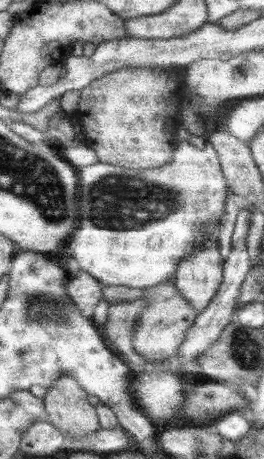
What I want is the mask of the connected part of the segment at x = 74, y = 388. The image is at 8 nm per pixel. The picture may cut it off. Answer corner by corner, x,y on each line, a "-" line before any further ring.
61,375
43,398
47,411
45,421
56,426
70,441
98,431
100,422
87,395
72,376

